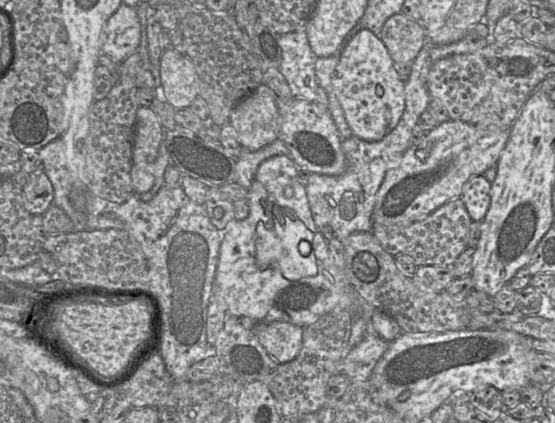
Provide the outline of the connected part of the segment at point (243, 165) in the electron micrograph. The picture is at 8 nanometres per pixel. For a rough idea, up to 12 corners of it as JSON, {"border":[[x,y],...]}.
{"border":[[280,138],[257,151],[237,158],[236,183],[248,190],[260,164],[290,156]]}

